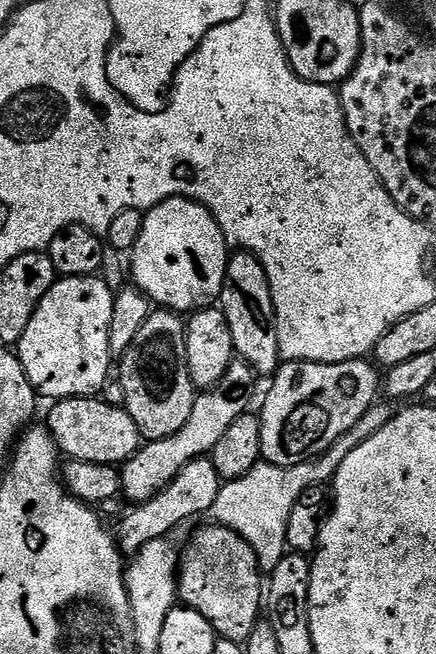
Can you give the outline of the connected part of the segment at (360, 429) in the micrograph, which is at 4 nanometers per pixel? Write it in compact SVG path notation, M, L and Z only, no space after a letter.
M392 402L372 404L370 410L366 410L366 414L355 426L346 430L346 434L342 434L342 438L338 438L338 442L334 442L334 446L326 449L322 456L310 458L305 464L293 468L279 468L261 462L254 466L254 470L250 470L250 474L221 483L218 498L214 498L211 519L239 534L254 550L260 563L261 573L270 574L274 566L278 566L278 562L282 562L282 558L289 551L286 526L290 522L290 514L294 506L301 503L303 496L300 495L315 484L324 484L327 480L329 483L342 466L342 462L346 462L346 454L350 454L350 450L358 450L362 442L374 438L374 434L378 434L378 430L382 430L386 422L396 417L397 411L397 405Z

